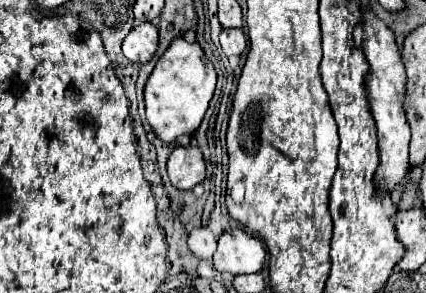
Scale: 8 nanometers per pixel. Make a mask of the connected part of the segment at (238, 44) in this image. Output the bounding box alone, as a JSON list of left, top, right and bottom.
[219,29,247,57]

